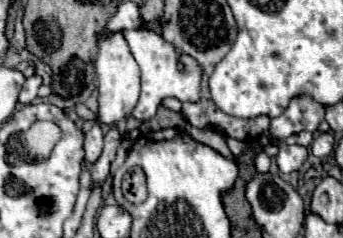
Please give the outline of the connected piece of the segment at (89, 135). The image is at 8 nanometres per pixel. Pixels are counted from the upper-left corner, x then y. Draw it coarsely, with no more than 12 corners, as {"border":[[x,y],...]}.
{"border":[[99,125],[85,133],[85,161],[95,163],[103,149]]}

